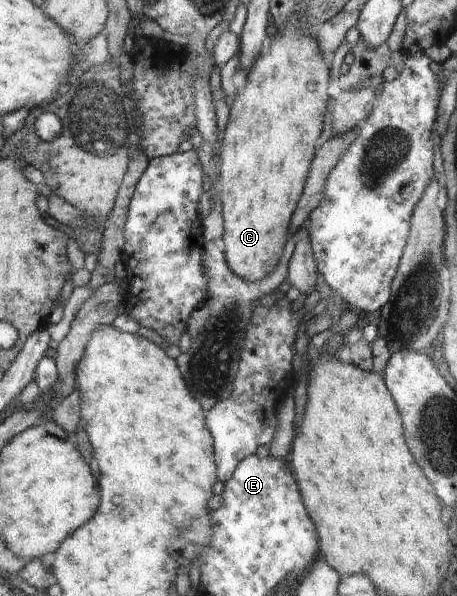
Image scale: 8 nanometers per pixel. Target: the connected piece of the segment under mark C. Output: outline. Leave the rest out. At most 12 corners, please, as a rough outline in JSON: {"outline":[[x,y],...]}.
{"outline":[[300,21],[271,38],[220,149],[227,264],[278,265],[328,102]]}

